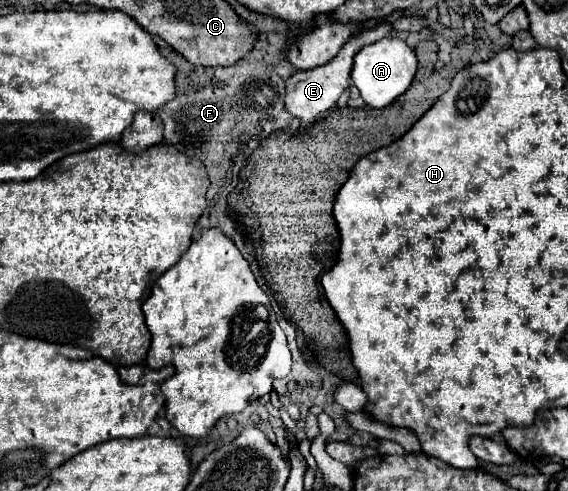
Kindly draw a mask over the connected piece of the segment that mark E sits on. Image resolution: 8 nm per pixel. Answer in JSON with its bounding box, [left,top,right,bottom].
[285,21,393,125]

